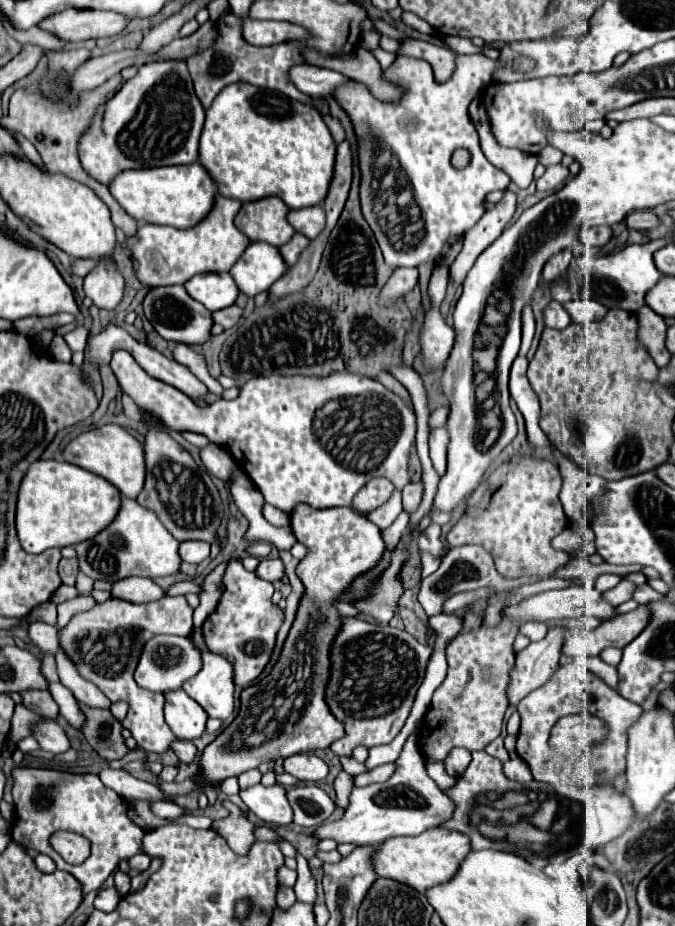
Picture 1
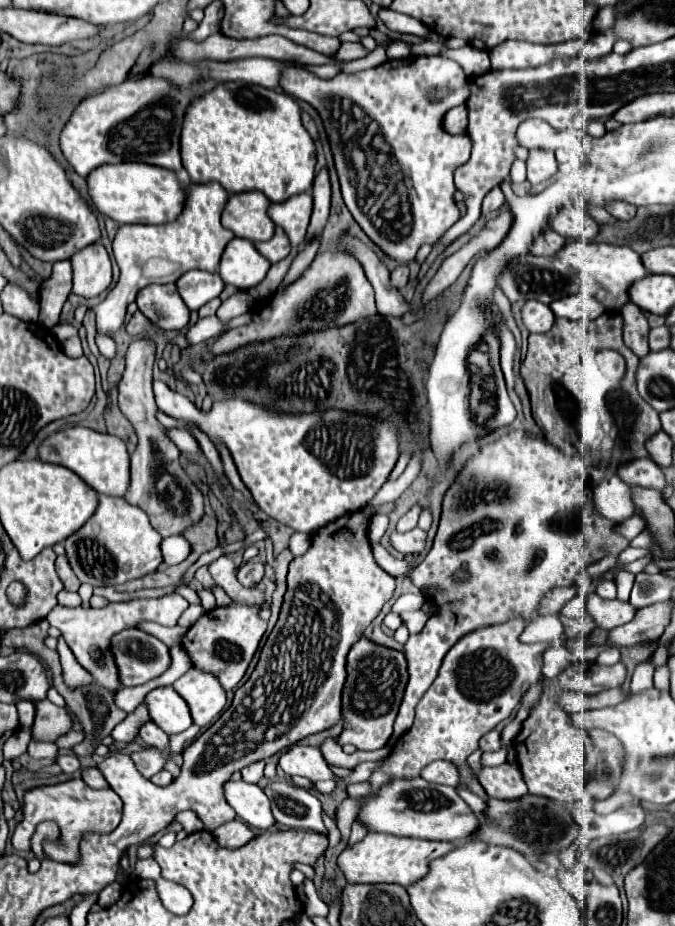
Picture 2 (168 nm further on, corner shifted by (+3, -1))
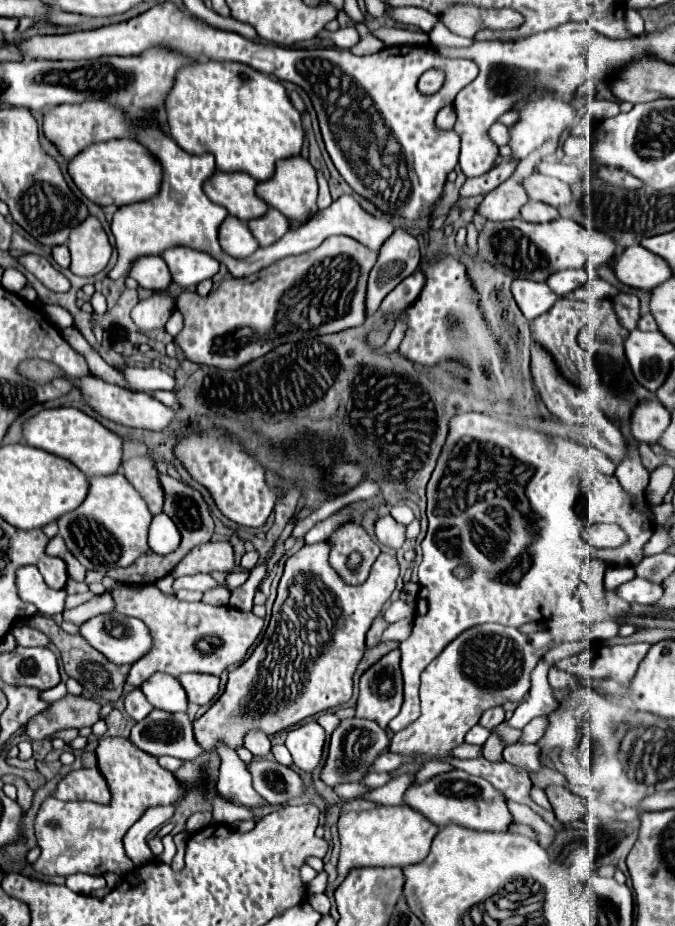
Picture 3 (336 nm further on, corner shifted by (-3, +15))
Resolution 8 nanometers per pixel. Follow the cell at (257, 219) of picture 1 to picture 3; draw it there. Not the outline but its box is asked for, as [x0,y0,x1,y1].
[202,170,268,222]

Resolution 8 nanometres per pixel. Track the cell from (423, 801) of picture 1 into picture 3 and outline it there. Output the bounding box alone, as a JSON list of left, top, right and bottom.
[404,770,514,832]

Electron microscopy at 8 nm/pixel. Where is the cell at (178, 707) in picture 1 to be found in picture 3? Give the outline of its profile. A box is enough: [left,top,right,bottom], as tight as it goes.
[140,672,188,712]

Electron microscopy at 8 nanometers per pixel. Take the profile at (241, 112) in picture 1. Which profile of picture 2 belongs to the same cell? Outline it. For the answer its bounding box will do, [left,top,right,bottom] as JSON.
[182,82,316,202]

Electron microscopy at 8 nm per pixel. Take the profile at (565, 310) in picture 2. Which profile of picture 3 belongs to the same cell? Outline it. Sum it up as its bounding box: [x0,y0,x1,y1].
[546,268,588,296]

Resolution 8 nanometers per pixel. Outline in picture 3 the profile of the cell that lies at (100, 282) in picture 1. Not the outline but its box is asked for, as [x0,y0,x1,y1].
[66,216,112,276]

